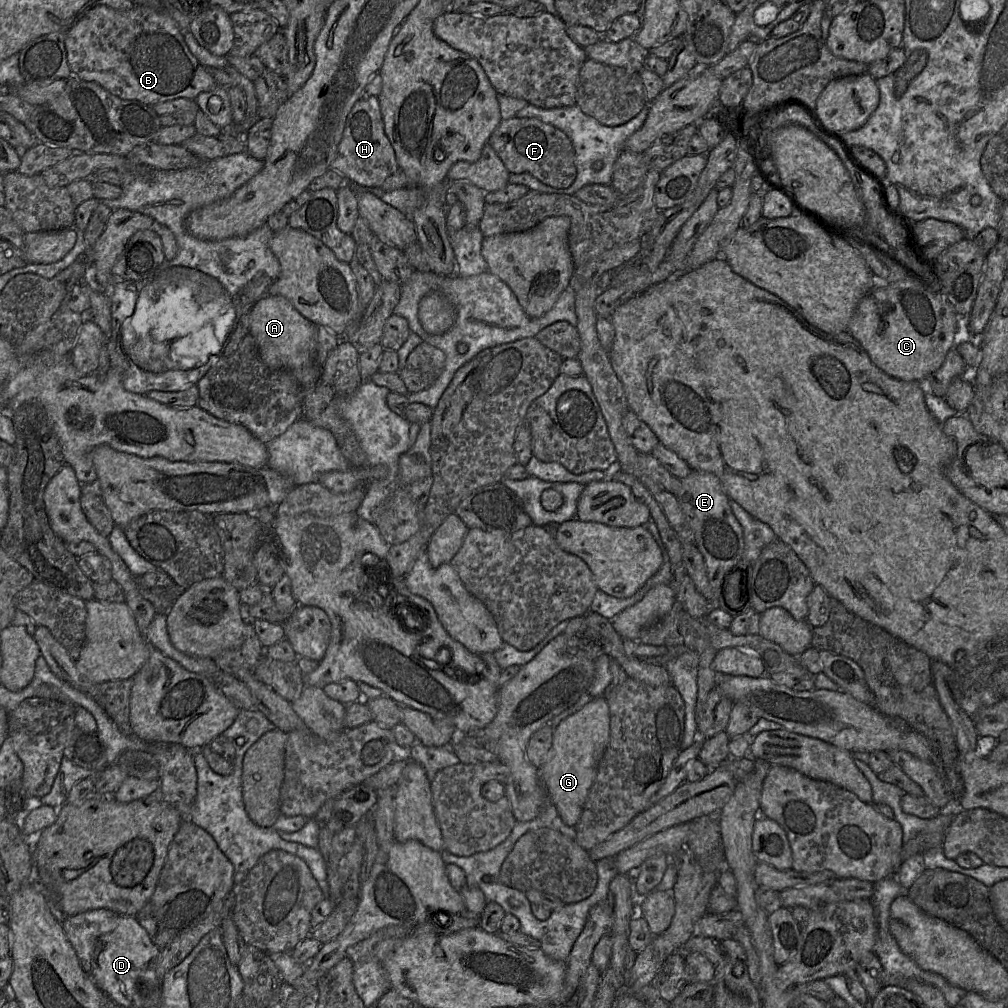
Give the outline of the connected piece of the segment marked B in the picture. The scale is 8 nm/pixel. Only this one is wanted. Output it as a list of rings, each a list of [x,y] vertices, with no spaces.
[[[95,6],[67,30],[65,49],[73,77],[95,82],[124,100],[135,100],[150,106],[178,98],[194,100],[200,93],[217,86],[213,76],[189,51],[182,30],[165,10],[145,6],[126,10]]]

